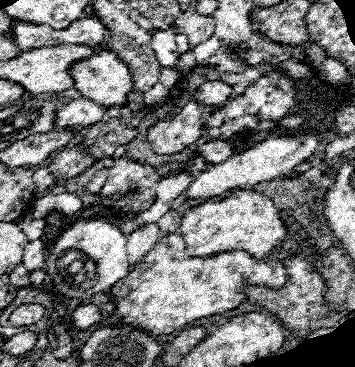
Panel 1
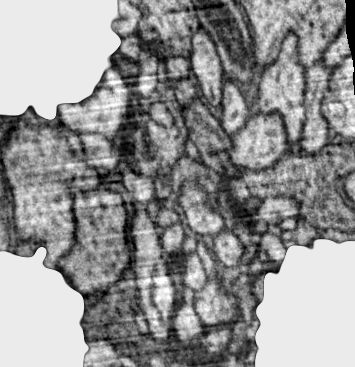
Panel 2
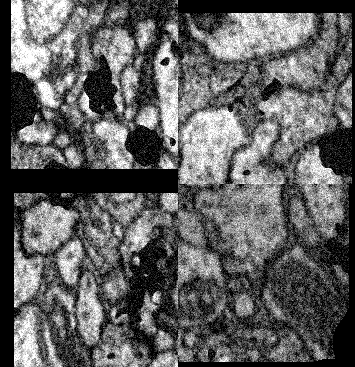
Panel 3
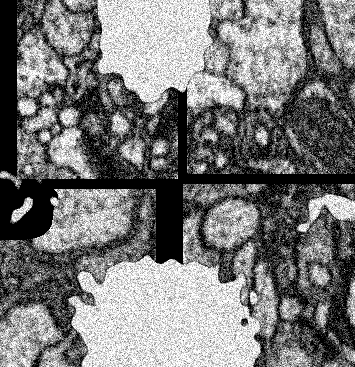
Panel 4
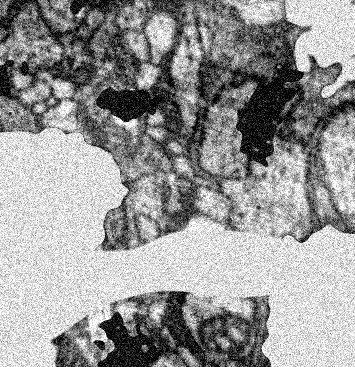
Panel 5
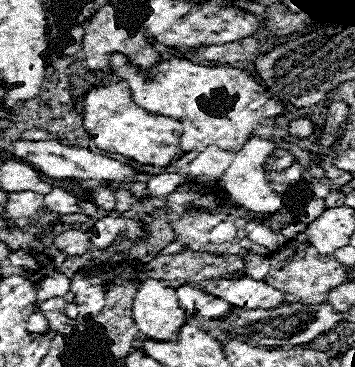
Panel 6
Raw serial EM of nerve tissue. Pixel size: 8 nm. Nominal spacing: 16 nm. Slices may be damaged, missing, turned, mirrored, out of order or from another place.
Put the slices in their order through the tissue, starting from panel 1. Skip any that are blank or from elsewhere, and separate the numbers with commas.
1, 3, 2, 6, 5, 4

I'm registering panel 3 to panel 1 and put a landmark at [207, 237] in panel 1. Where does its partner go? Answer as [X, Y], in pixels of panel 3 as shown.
[211, 183]

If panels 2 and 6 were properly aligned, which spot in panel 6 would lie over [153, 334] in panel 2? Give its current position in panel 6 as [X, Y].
[22, 142]

